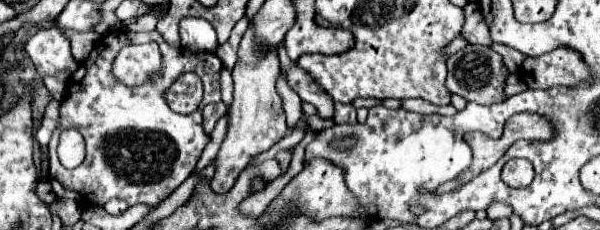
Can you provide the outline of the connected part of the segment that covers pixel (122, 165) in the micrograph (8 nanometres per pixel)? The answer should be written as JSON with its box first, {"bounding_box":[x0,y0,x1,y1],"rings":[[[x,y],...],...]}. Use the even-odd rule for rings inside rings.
{"bounding_box":[48,29,223,209],"rings":[[[119,29],[101,37],[87,61],[83,61],[69,78],[67,95],[60,107],[60,126],[48,144],[49,179],[55,197],[73,199],[81,209],[101,207],[111,199],[123,199],[129,205],[157,205],[167,199],[195,171],[197,159],[209,141],[201,125],[201,111],[207,103],[221,101],[221,67],[223,63],[215,53],[193,53],[189,49],[175,47],[167,43],[157,29],[143,33]],[[147,41],[157,41],[161,47],[165,61],[163,75],[155,77],[155,81],[145,87],[129,89],[113,79],[113,57],[129,43]],[[185,71],[197,73],[205,85],[203,101],[191,115],[173,113],[165,103],[165,87]],[[67,129],[77,129],[87,143],[87,157],[75,169],[65,169],[57,155],[60,134]]]}

